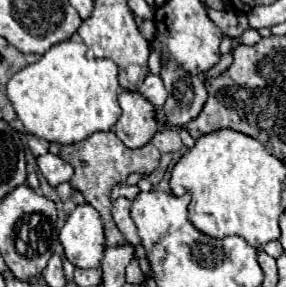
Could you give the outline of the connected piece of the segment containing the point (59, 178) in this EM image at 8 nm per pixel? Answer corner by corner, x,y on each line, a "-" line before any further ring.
46,153
46,155
40,155
38,157
38,167
42,171
42,175
46,177
46,181
56,187
64,181
70,181
70,177
74,175
74,169
70,163
66,163
64,159
60,159
60,155
52,155
52,153

